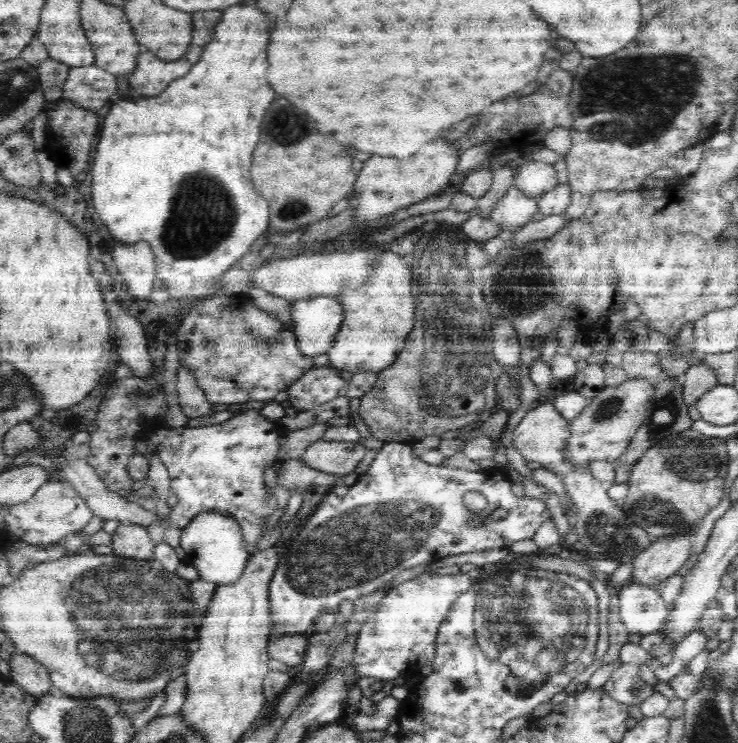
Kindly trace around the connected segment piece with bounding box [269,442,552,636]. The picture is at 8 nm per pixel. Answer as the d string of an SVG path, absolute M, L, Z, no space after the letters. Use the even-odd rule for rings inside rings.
M387 442L387 443L384 443L384 444L383 444L383 447L382 447L382 448L381 448L381 449L380 449L380 450L379 450L379 451L378 451L378 452L377 452L377 455L376 455L376 457L375 457L375 459L374 459L374 460L373 460L373 461L372 461L372 463L371 463L371 464L370 464L370 467L369 467L369 468L368 468L368 470L367 470L367 471L366 471L366 472L364 472L364 473L363 473L363 474L361 474L361 475L359 475L359 476L358 476L358 477L359 477L359 479L358 479L358 480L357 480L357 481L356 481L356 483L354 483L354 484L353 484L353 485L352 485L352 486L351 486L351 487L349 487L349 489L348 489L348 492L347 492L347 494L346 494L346 495L345 495L345 497L340 497L340 496L337 496L337 495L336 495L336 494L335 494L335 493L333 493L333 492L330 492L330 491L328 491L328 492L327 492L327 494L326 494L326 496L325 496L325 497L324 497L324 498L322 498L322 500L321 500L321 501L320 501L320 503L319 503L319 505L318 505L318 506L317 506L317 507L316 507L316 508L314 508L314 510L313 510L313 511L312 511L312 512L311 512L311 513L310 513L310 517L309 517L309 518L308 518L308 520L306 520L306 524L304 524L304 526L303 526L303 527L302 527L302 529L301 529L301 530L300 530L300 531L299 531L299 534L298 534L298 536L297 536L297 537L296 537L296 538L295 538L295 539L294 539L294 542L292 542L292 546L290 546L290 548L288 548L288 552L286 552L286 554L284 554L284 556L282 556L282 560L280 560L280 570L276 570L276 573L275 573L275 577L273 577L273 578L272 578L272 581L271 581L271 586L270 586L270 587L269 587L269 595L270 595L270 596L271 596L271 617L270 617L270 618L271 618L271 625L272 625L272 632L273 632L273 633L275 633L275 634L280 634L280 635L295 635L295 634L298 634L298 633L300 633L300 634L302 634L302 635L306 635L306 636L309 636L309 634L310 634L310 633L312 633L312 632L313 632L313 628L314 628L314 626L315 626L315 620L316 620L316 618L318 618L318 616L321 616L321 615L322 615L322 614L325 614L325 613L334 613L334 614L336 614L336 613L337 613L337 612L338 612L338 610L339 610L339 606L340 606L340 604L342 604L342 602L344 602L344 600L356 600L356 599L357 599L357 598L360 598L360 597L362 597L362 596L368 596L368 594L372 594L372 592L376 592L376 591L378 591L378 588L379 588L379 586L380 586L380 585L381 585L381 584L384 584L384 583L388 583L388 582L389 582L389 581L390 581L390 582L391 582L391 581L392 581L392 580L393 580L393 579L394 579L394 578L395 578L395 577L396 577L396 576L397 576L397 575L398 575L398 574L401 574L401 573L403 573L403 571L404 571L404 570L407 570L407 569L415 569L415 568L416 568L416 567L418 567L418 566L421 566L421 565L427 565L427 564L428 564L428 563L431 563L431 562L433 562L433 561L440 561L440 560L442 560L442 559L444 559L444 558L452 558L452 557L459 557L459 555L460 555L460 554L469 554L469 553L470 553L470 552L479 552L479 551L486 551L486 550L491 550L491 549L496 549L496 548L498 548L498 549L502 549L502 548L509 548L509 547L510 547L510 546L511 546L511 544L512 544L512 543L514 543L514 542L518 542L518 541L521 541L521 540L527 540L527 539L531 539L531 540L532 540L532 539L533 539L533 538L534 538L534 533L535 533L535 532L536 532L536 530L538 530L538 527L539 527L539 526L540 526L540 525L542 525L542 524L543 524L543 522L546 522L546 521L548 521L548 520L551 520L551 518L552 518L552 514L548 514L548 508L546 508L546 504L544 504L544 502L540 502L540 500L532 500L532 498L518 498L518 496L516 496L516 494L514 494L514 492L512 492L512 481L511 481L511 479L510 479L510 476L509 476L509 475L508 475L508 473L507 473L507 469L506 469L506 468L505 468L505 469L504 469L504 470L500 470L500 469L499 469L499 468L496 468L496 467L494 467L494 468L492 468L492 469L481 469L481 468L480 468L480 469L478 469L478 470L477 470L477 471L473 471L473 470L468 470L468 469L464 469L464 468L446 468L446 467L445 467L445 466L442 466L442 465L432 465L432 464L428 464L428 463L426 463L426 462L424 462L424 461L422 461L422 459L420 459L420 456L416 456L416 455L414 455L414 454L412 454L412 444L410 444L410 445L409 445L409 444L406 444L406 443L401 443L401 442ZM470 490L476 490L476 492L480 492L480 494L483 494L483 495L484 495L484 497L485 497L485 498L486 498L486 500L487 500L487 506L486 506L486 508L484 508L484 510L482 510L482 511L481 511L481 512L478 512L478 513L473 513L473 512L468 512L468 511L467 511L467 510L464 510L464 506L463 506L463 502L462 502L462 497L463 497L463 496L464 496L464 494L466 494L466 492L470 492ZM498 508L502 508L502 510L506 510L506 512L510 512L510 514L508 514L508 516L506 516L506 518L502 518L502 520L496 520L496 522L492 522L492 520L490 520L490 518L488 518L488 516L490 516L490 514L492 514L492 512L494 512L494 510L498 510ZM486 518L488 518L488 522L486 522L486 524L484 524L484 526L482 526L482 528L472 528L472 526L470 526L470 524L468 524L468 522L470 522L470 520L486 520Z

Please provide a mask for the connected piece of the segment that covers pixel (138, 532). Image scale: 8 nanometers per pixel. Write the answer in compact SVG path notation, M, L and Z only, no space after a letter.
M121 523L113 533L112 549L115 554L136 559L154 557L155 544L150 540L146 527Z

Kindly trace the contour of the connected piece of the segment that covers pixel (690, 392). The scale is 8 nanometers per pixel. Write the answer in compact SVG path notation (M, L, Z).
M706 363L690 365L680 382L683 386L683 399L694 406L698 399L718 383L717 376Z

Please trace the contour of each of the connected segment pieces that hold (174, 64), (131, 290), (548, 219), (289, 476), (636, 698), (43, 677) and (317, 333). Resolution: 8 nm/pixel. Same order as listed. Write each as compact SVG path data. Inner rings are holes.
M148 51L138 53L136 67L129 76L129 87L142 98L145 95L160 95L170 82L189 74L192 66L193 63L185 58L166 62Z
M119 243L112 250L112 258L118 273L126 283L126 292L134 298L149 299L158 273L155 251L150 243Z
M561 214L545 216L540 221L532 220L514 233L510 244L515 248L520 248L520 246L532 244L536 240L550 238L568 222L568 218L561 216Z
M285 459L279 473L277 473L277 484L284 489L307 488L308 486L328 486L330 488L343 484L341 475L328 474L308 467L298 459Z
M621 663L617 669L614 669L604 684L604 691L619 703L630 706L639 705L656 693L654 686L643 682L640 677L640 665L636 663ZM632 692L637 694L633 695Z
M14 652L7 666L10 668L12 682L31 695L40 696L53 692L47 669L34 658Z
M308 297L293 301L291 319L298 350L304 356L326 354L340 330L344 311L336 297Z

